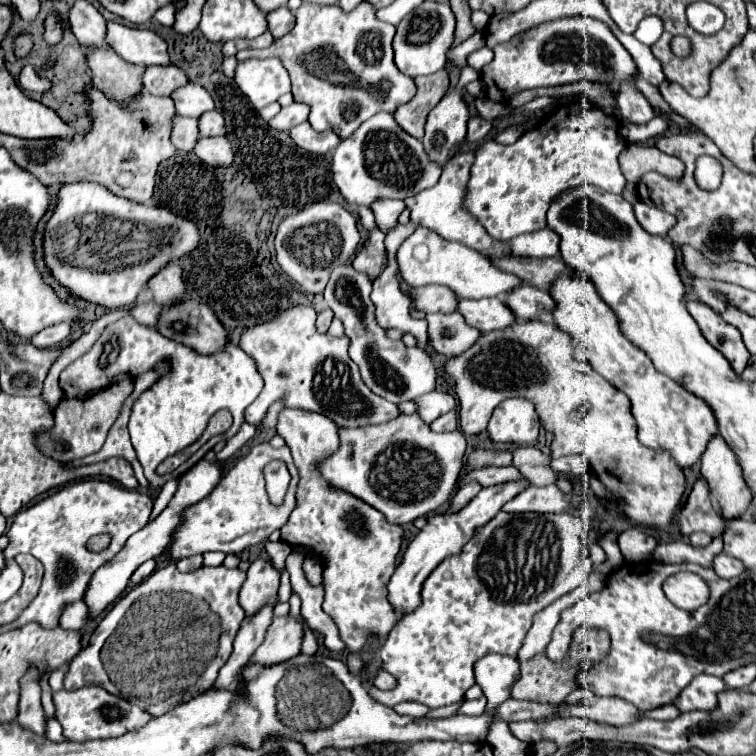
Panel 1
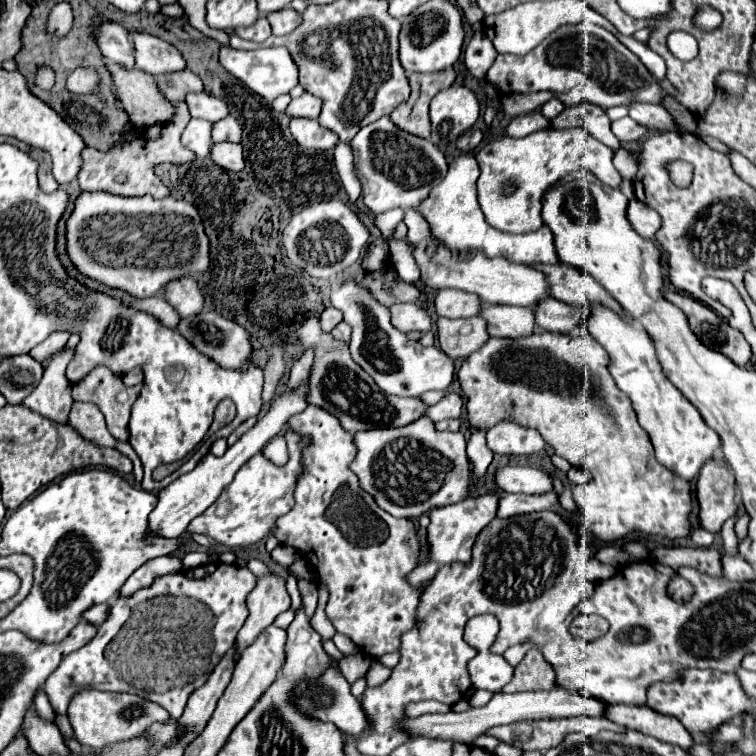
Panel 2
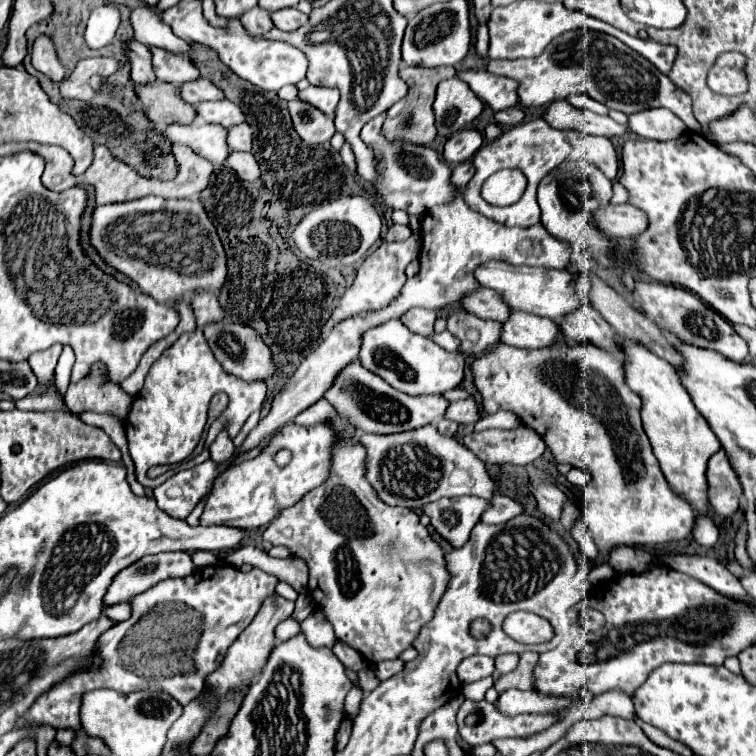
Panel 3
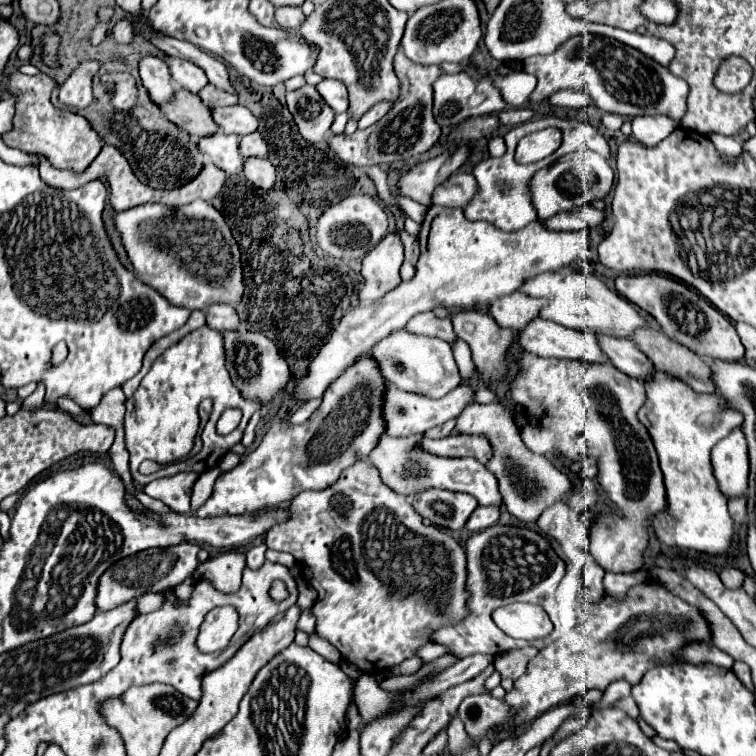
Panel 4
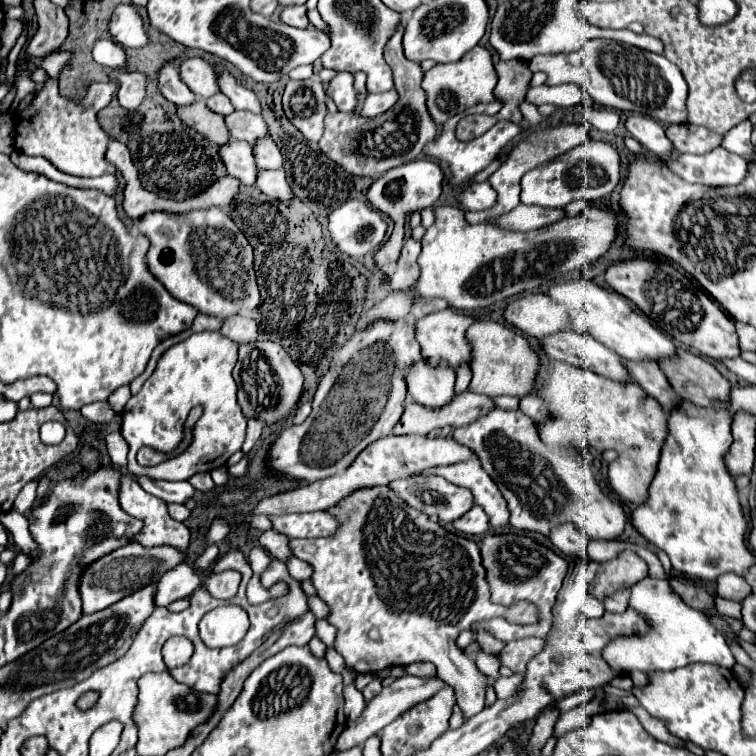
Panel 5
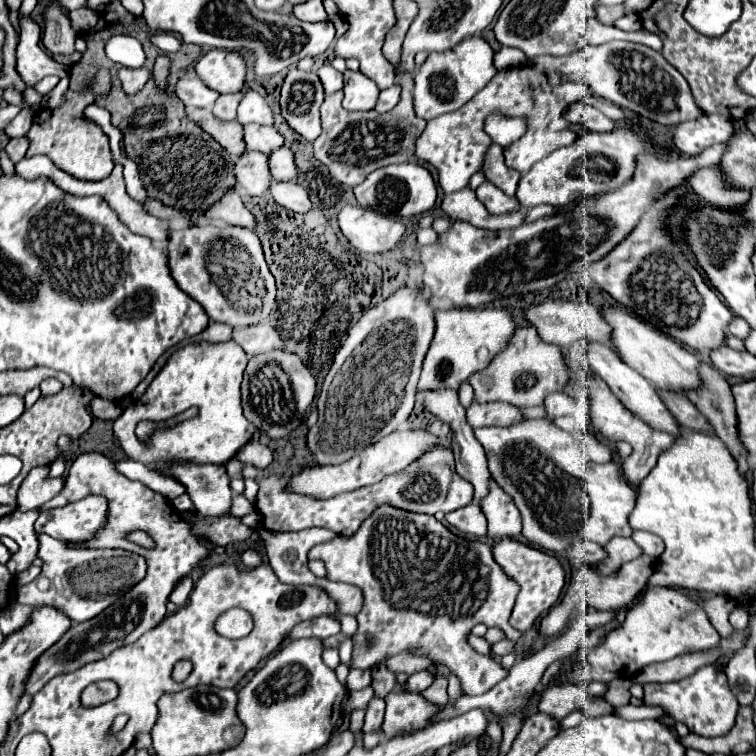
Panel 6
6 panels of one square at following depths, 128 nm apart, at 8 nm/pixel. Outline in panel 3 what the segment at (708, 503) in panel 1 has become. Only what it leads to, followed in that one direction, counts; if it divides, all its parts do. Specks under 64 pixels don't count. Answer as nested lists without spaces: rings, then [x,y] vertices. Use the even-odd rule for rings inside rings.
[[[718,450],[708,462],[708,484],[710,484],[710,504],[718,516],[730,516],[738,510],[742,498],[742,484],[726,456]]]

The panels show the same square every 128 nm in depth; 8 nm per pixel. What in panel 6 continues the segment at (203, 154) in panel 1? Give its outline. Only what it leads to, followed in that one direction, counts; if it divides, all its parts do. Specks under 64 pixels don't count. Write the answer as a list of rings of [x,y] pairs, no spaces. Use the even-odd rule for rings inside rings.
[[[272,182],[270,194],[274,196],[274,200],[284,206],[286,210],[292,212],[310,212],[312,210],[312,202],[308,198],[308,192],[298,186],[298,184],[288,184],[288,182]]]

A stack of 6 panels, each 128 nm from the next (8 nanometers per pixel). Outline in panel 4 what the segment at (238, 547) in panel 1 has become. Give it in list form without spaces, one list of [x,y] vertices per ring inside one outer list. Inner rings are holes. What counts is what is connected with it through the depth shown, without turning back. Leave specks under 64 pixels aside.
[[[372,354],[358,356],[356,362],[326,388],[320,410],[316,410],[304,424],[272,424],[254,452],[244,456],[234,470],[220,474],[212,496],[198,508],[196,516],[212,518],[278,508],[304,490],[324,490],[332,486],[342,470],[358,460],[366,460],[386,432],[386,422],[382,418],[386,386],[388,380],[382,376]],[[316,434],[320,434],[320,438],[316,438]]]

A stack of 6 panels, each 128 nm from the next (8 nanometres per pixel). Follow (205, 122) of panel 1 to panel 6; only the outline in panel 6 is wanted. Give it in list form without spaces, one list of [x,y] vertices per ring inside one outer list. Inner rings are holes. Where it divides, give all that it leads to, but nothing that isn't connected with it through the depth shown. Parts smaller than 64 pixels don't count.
[[[278,148],[278,152],[272,152],[270,158],[270,172],[274,176],[274,180],[280,182],[296,182],[298,178],[298,170],[294,164],[294,154],[290,148]]]

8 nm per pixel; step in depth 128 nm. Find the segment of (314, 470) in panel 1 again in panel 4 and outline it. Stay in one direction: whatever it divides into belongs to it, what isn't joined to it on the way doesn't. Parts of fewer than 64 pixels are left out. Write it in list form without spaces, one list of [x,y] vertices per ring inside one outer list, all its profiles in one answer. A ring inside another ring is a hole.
[[[314,398],[314,400],[308,400],[308,402],[304,402],[294,414],[292,414],[292,418],[290,420],[294,420],[294,422],[302,422],[302,420],[308,420],[310,416],[312,416],[312,412],[316,410],[320,406],[320,398]],[[356,462],[354,466],[346,468],[340,478],[336,480],[334,486],[320,490],[320,492],[304,492],[300,496],[296,496],[290,504],[292,508],[292,520],[284,522],[284,524],[276,524],[266,532],[266,546],[272,550],[282,550],[282,552],[290,552],[298,564],[302,566],[304,578],[312,584],[312,588],[318,592],[318,600],[312,608],[314,616],[318,618],[316,624],[316,632],[320,638],[328,640],[332,646],[336,646],[342,654],[344,660],[348,660],[350,664],[354,664],[360,672],[364,674],[374,674],[376,670],[384,670],[390,666],[398,666],[400,662],[404,662],[406,658],[412,658],[418,648],[422,648],[424,644],[432,642],[432,634],[448,624],[458,624],[460,620],[464,620],[468,616],[468,588],[466,588],[466,578],[468,578],[468,570],[466,570],[466,550],[464,546],[452,538],[448,532],[442,532],[438,526],[430,524],[426,526],[422,522],[422,516],[412,508],[412,502],[408,496],[392,492],[378,476],[378,470],[368,464],[368,462]]]

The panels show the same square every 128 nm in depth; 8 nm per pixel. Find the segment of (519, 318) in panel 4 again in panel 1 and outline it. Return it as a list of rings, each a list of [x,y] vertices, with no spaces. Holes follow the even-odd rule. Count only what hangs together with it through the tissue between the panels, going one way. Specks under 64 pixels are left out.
[[[422,286],[412,290],[412,302],[420,304],[426,314],[442,312],[452,314],[458,308],[458,296],[444,286]]]

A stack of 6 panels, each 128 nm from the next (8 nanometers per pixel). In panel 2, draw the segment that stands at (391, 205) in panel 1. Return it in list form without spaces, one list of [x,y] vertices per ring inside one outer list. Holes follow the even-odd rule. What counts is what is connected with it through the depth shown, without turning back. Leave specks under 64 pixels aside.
[[[396,208],[396,210],[390,210],[390,212],[378,214],[376,216],[376,226],[382,230],[382,234],[390,234],[402,218],[404,218],[404,212]],[[388,241],[389,260],[392,262],[398,276],[406,282],[416,282],[420,280],[420,268],[409,250],[408,243],[405,241]]]

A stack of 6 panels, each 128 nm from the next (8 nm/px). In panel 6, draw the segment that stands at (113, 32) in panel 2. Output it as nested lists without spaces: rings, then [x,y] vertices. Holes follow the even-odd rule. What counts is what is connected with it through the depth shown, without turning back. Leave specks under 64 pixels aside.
[[[188,68],[186,74],[180,76],[176,84],[176,94],[178,98],[186,104],[186,110],[196,110],[196,108],[212,108],[214,102],[218,100],[220,92],[208,88],[194,72],[194,68]]]

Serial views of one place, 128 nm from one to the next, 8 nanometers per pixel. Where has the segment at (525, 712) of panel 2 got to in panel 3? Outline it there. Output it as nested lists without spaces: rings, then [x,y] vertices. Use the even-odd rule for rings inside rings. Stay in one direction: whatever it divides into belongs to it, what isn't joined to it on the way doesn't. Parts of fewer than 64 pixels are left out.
[[[506,690],[500,694],[498,698],[498,708],[504,714],[520,714],[520,712],[556,712],[556,710],[564,710],[570,708],[574,704],[572,698],[550,698],[550,696],[540,696],[538,692],[530,690]]]

